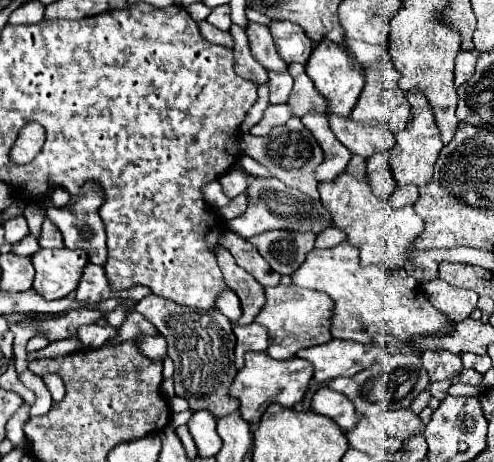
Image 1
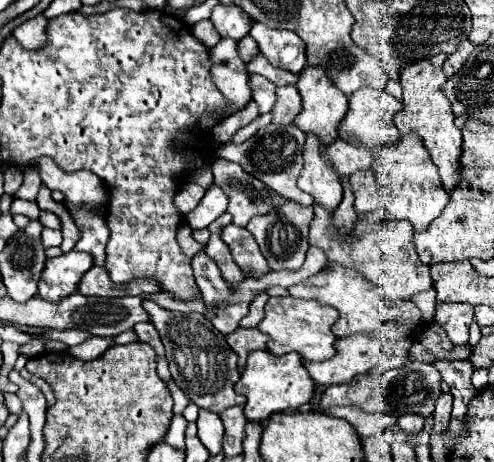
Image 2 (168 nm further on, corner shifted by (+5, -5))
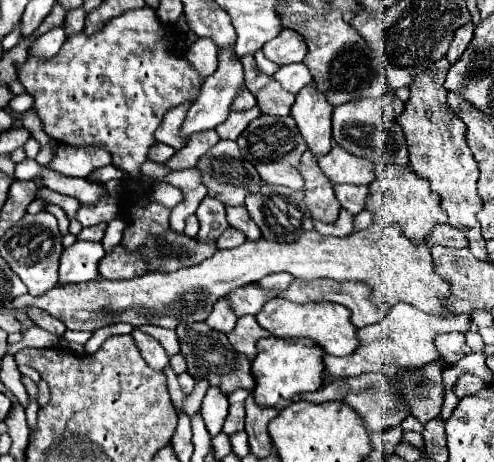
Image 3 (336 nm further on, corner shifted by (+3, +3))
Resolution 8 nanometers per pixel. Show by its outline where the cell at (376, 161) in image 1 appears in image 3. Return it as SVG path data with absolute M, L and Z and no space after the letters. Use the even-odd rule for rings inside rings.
M339 184L339 186L335 186L335 196L337 196L341 208L345 208L347 212L351 212L355 216L365 208L369 188L355 186L355 184Z

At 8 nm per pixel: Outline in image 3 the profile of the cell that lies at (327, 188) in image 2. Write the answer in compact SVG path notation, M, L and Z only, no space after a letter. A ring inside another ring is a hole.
M305 152L301 158L299 172L305 180L303 196L305 204L313 216L313 220L321 220L327 224L333 224L339 216L339 202L333 194L333 184L323 176L321 168L317 166L317 160L311 158L311 152Z

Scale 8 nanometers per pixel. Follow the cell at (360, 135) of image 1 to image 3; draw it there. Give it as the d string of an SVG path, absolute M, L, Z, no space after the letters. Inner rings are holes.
M337 144L327 156L321 156L319 168L331 180L331 184L357 184L369 186L375 180L375 170L369 160L359 160L357 156L349 156Z

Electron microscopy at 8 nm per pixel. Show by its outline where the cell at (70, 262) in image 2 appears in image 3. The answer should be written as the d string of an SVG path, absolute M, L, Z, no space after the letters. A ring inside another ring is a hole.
M81 242L63 250L59 266L59 284L77 284L99 276L99 260L105 256L101 242Z

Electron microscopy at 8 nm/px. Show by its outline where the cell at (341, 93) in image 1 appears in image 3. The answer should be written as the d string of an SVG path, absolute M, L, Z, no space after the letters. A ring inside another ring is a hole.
M307 86L299 92L291 116L297 122L297 128L309 148L309 152L319 158L325 156L333 142L331 142L331 114L333 108L327 104L327 98L315 88Z

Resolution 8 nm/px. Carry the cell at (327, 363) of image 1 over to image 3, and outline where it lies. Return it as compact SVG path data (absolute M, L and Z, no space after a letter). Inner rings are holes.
M403 302L395 304L395 308L391 308L389 314L391 316L381 320L379 324L371 324L371 326L357 330L361 346L353 354L343 356L343 358L327 354L325 356L327 372L333 374L335 378L349 378L349 376L361 376L367 372L393 376L401 368L421 368L421 366L427 366L429 362L435 362L441 358L441 354L435 348L435 336L447 334L447 332L467 334L469 326L471 326L471 320L467 314L449 316L449 318L427 316L425 312L419 312L419 308L403 304Z

